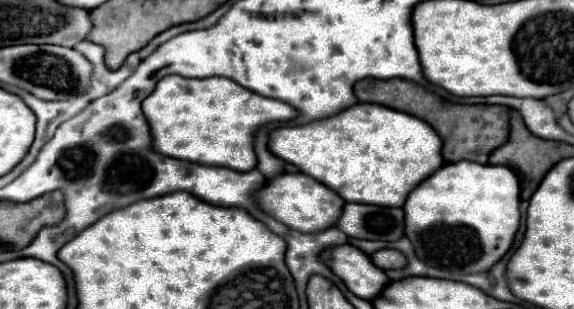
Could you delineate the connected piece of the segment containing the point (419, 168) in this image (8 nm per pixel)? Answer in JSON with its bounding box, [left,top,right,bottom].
[268,104,442,208]

